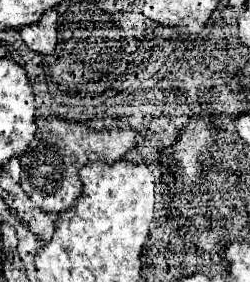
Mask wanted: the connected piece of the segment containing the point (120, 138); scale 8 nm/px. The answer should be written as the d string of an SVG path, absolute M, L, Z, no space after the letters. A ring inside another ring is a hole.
M37 111L37 139L33 139L33 149L21 159L23 181L21 187L27 197L47 213L61 213L77 205L77 199L83 195L83 183L79 179L79 169L91 161L129 161L141 165L141 145L137 143L137 131L93 131L83 125L67 123L55 115L41 115ZM69 193L69 195L67 195Z

